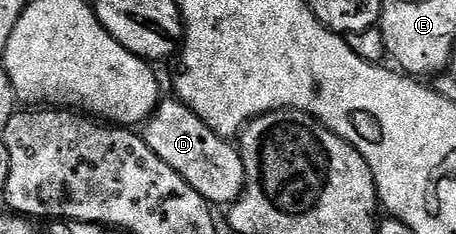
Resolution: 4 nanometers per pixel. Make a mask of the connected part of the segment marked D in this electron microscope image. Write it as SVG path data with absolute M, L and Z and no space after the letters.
M162 99L144 125L143 135L147 146L151 146L151 150L155 150L175 174L183 177L187 186L199 190L210 205L231 206L244 192L245 163L240 151L215 134L215 130L211 130L211 126L207 126L207 122L203 122L203 118L199 118L199 114L192 112L182 100Z

